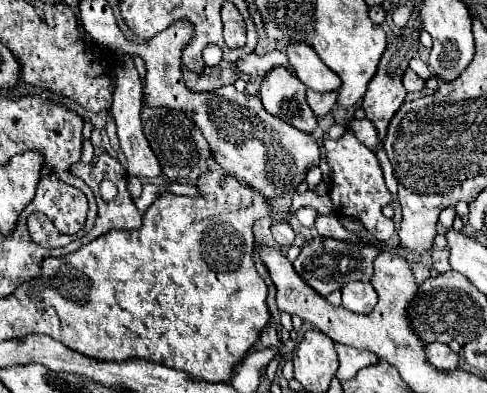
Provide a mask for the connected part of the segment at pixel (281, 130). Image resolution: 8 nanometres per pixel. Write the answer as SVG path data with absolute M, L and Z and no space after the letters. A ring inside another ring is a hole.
M177 22L169 30L163 30L147 44L137 44L135 54L143 56L147 64L143 102L151 108L173 108L183 110L195 118L195 124L211 144L211 152L217 164L227 172L237 176L241 182L261 192L265 198L277 198L285 192L297 188L305 180L309 168L319 166L319 144L311 134L297 130L295 126L271 116L259 96L237 92L235 86L223 86L213 92L195 94L189 92L181 80L181 50L189 42L189 22Z

